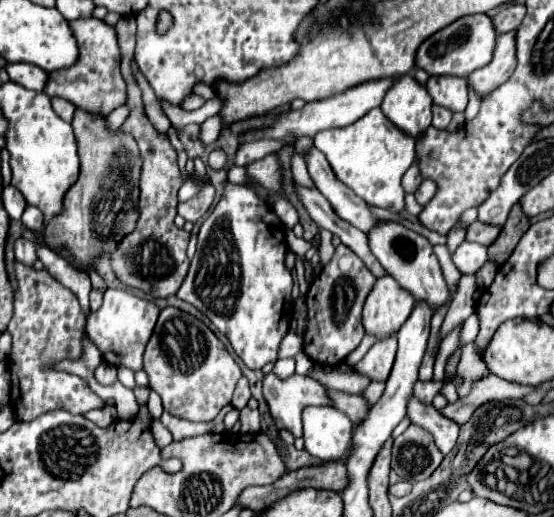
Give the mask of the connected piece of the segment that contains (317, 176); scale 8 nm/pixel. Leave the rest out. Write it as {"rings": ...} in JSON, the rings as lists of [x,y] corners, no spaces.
{"rings":[[[310,147],[304,155],[308,175],[314,181],[316,189],[330,201],[336,215],[350,225],[358,227],[364,233],[370,233],[374,227],[378,227],[382,221],[372,215],[370,207],[366,207],[364,199],[360,199],[352,189],[348,189],[344,183],[340,183],[328,165],[324,153],[316,151],[316,147]]]}

